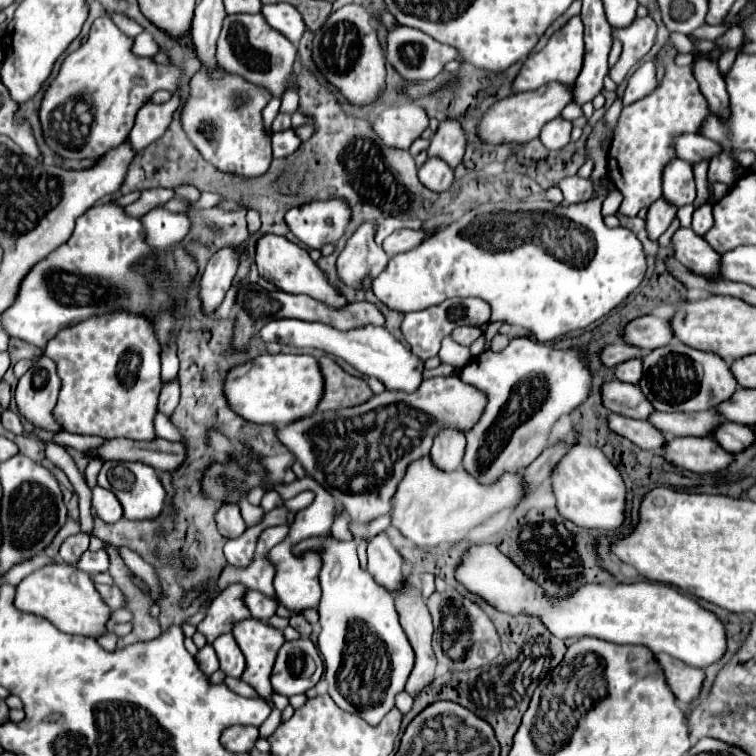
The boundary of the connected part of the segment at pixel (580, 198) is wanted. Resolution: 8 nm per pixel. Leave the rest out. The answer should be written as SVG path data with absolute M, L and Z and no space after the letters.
M571 176L571 178L563 178L559 184L563 196L565 196L565 204L579 204L591 198L593 194L593 184L591 180L579 178L579 176Z

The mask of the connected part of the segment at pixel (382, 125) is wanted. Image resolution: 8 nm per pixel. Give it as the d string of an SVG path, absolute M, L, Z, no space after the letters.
M419 104L391 106L373 124L377 136L387 146L397 148L409 148L411 142L417 140L427 126L429 126L427 112Z

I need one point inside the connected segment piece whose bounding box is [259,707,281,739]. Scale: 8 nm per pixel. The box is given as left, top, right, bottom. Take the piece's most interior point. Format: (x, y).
(266, 729)

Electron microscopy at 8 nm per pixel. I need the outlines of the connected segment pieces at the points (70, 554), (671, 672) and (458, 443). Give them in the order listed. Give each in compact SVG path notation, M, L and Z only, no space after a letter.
M79 532L79 534L75 534L75 536L69 536L69 538L63 542L63 546L61 546L61 550L59 550L59 556L63 558L65 564L71 564L71 566L73 566L87 548L89 548L89 536Z
M655 654L655 660L659 662L659 666L665 674L667 686L671 688L677 702L683 702L683 704L693 702L703 684L703 670L691 668L667 654Z
M443 428L431 448L431 462L443 470L453 472L461 466L465 452L465 436L453 428Z

